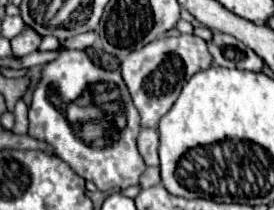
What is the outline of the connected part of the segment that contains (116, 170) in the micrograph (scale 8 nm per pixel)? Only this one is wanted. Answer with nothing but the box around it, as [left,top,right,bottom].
[28,48,146,192]

